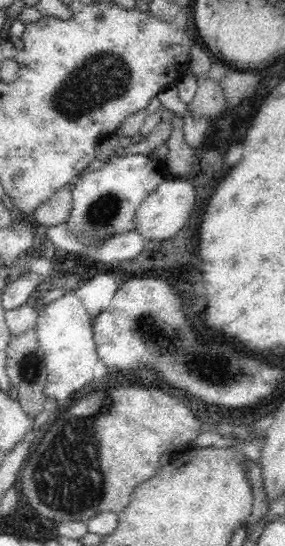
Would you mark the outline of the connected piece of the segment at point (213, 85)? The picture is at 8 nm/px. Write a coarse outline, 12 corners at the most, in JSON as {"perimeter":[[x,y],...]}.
{"perimeter":[[197,81],[190,117],[212,121],[227,107],[219,82]]}

